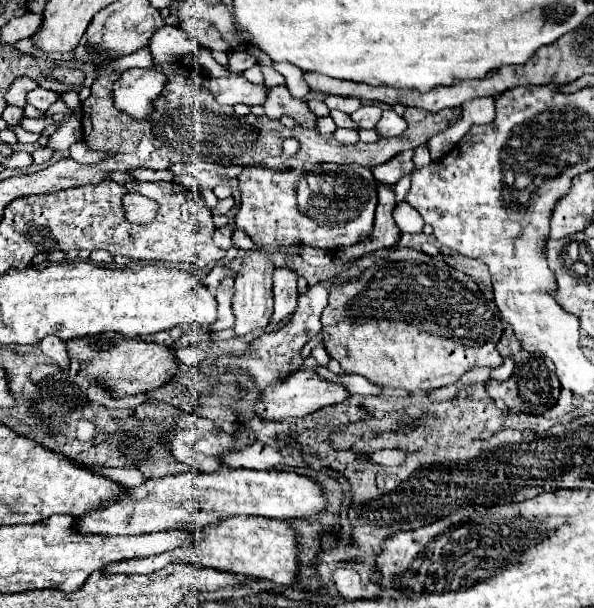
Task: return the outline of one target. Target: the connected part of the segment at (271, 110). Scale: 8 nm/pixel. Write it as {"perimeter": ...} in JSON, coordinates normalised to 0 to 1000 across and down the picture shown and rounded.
{"perimeter":[[[461,141],[451,151],[444,174],[444,188],[451,194],[475,194],[478,188],[498,194],[505,201],[505,207],[512,211],[529,211],[529,197],[532,191],[525,184],[519,184],[519,174],[512,164],[495,161],[481,141]]]}

